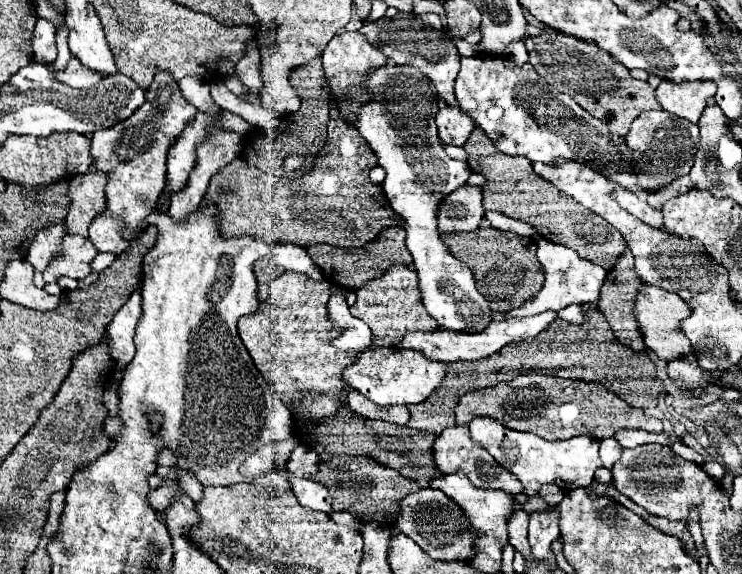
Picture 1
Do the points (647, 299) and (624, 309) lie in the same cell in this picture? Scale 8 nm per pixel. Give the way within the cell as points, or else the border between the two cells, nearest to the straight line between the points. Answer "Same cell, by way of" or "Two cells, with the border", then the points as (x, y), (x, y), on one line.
Two cells, with the border (645, 283), (642, 289), (639, 289), (634, 310), (645, 345), (649, 348), (649, 351)

